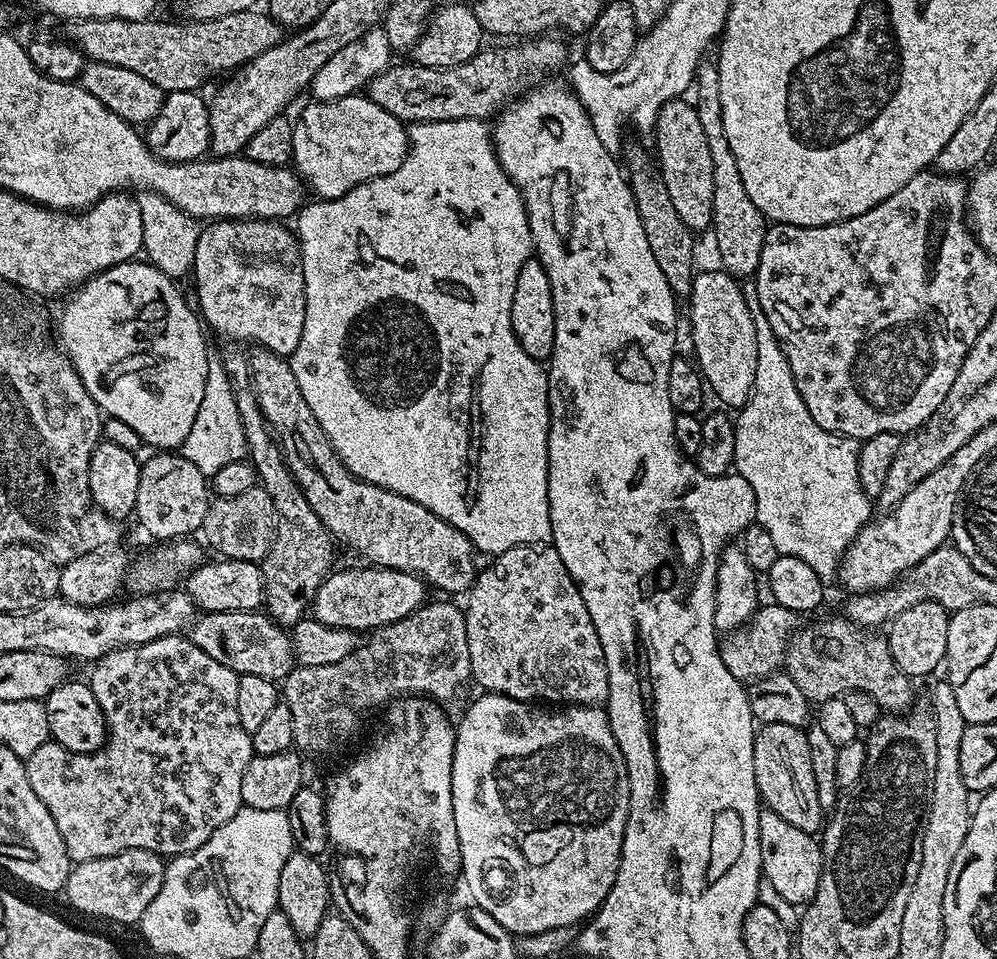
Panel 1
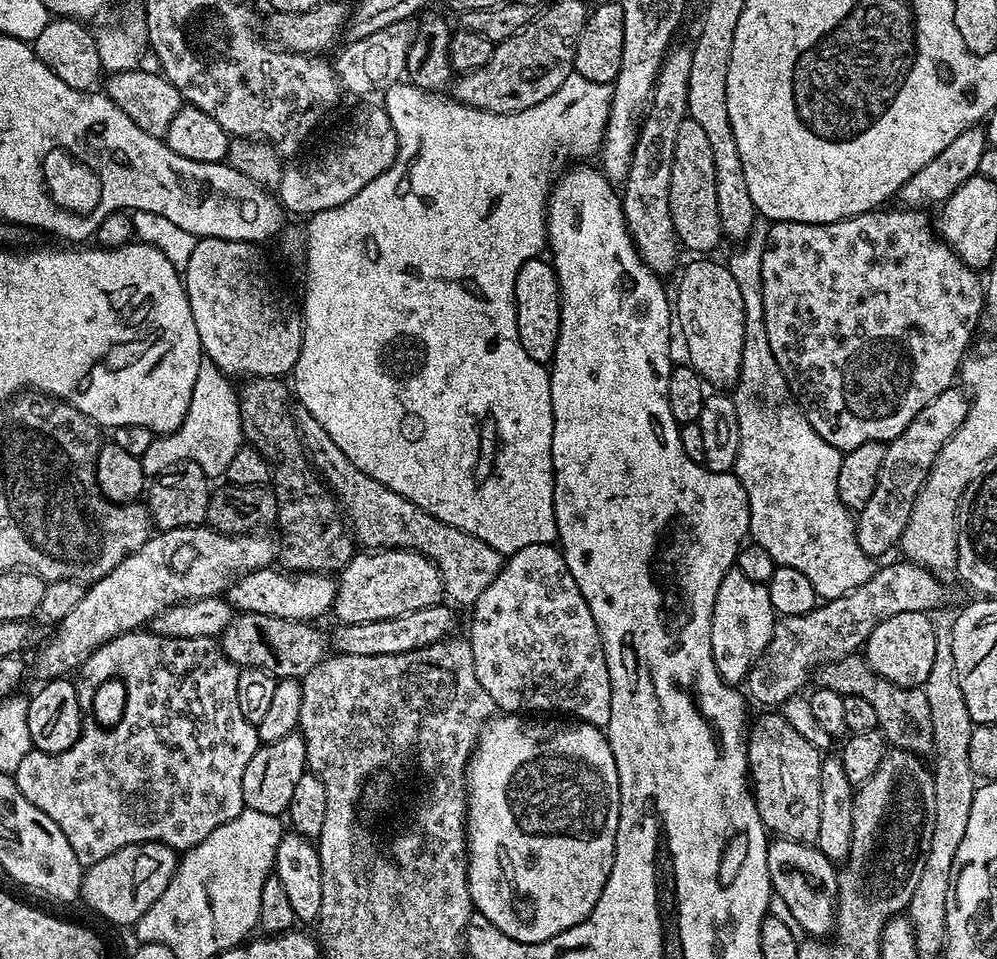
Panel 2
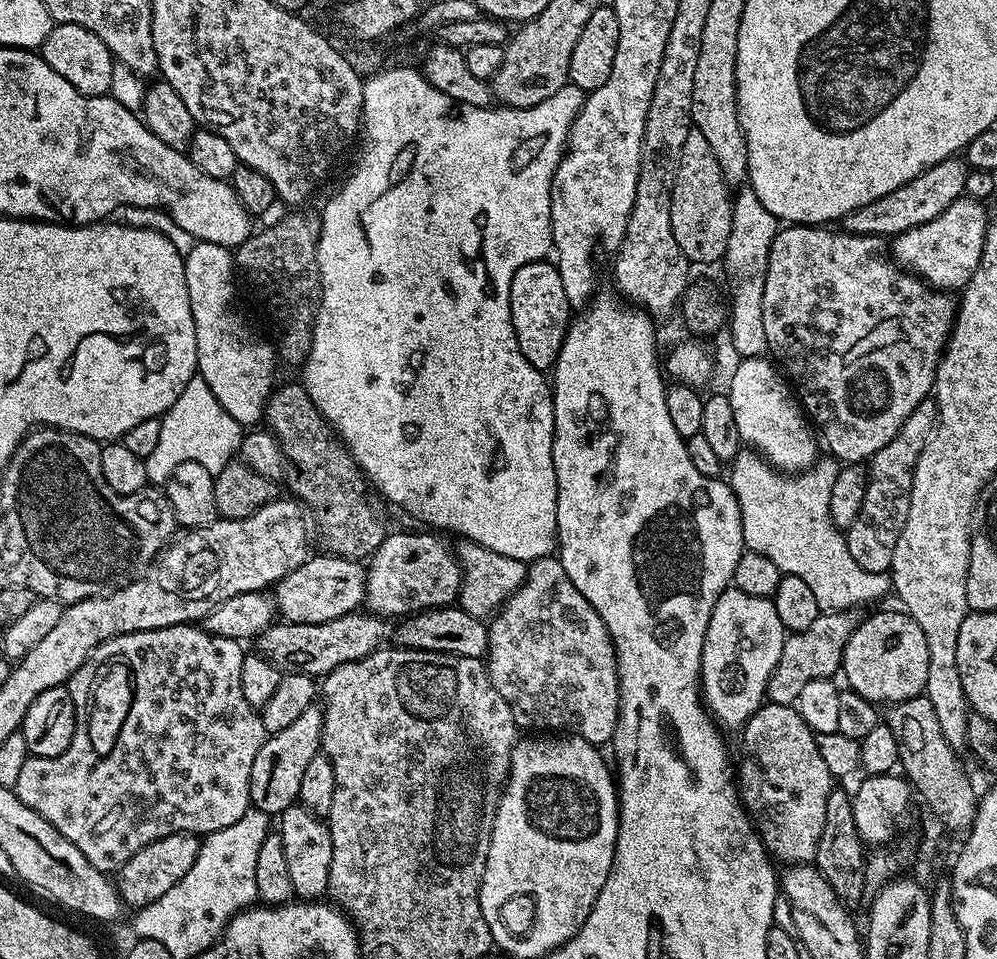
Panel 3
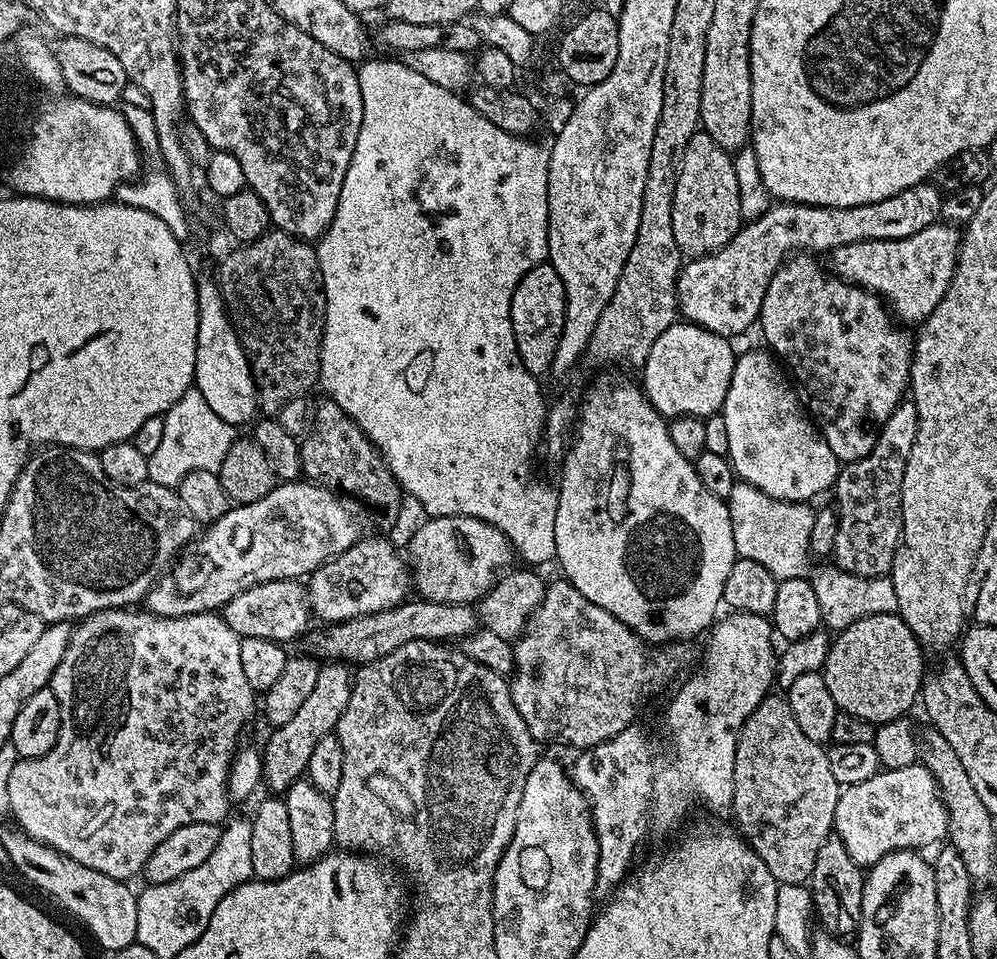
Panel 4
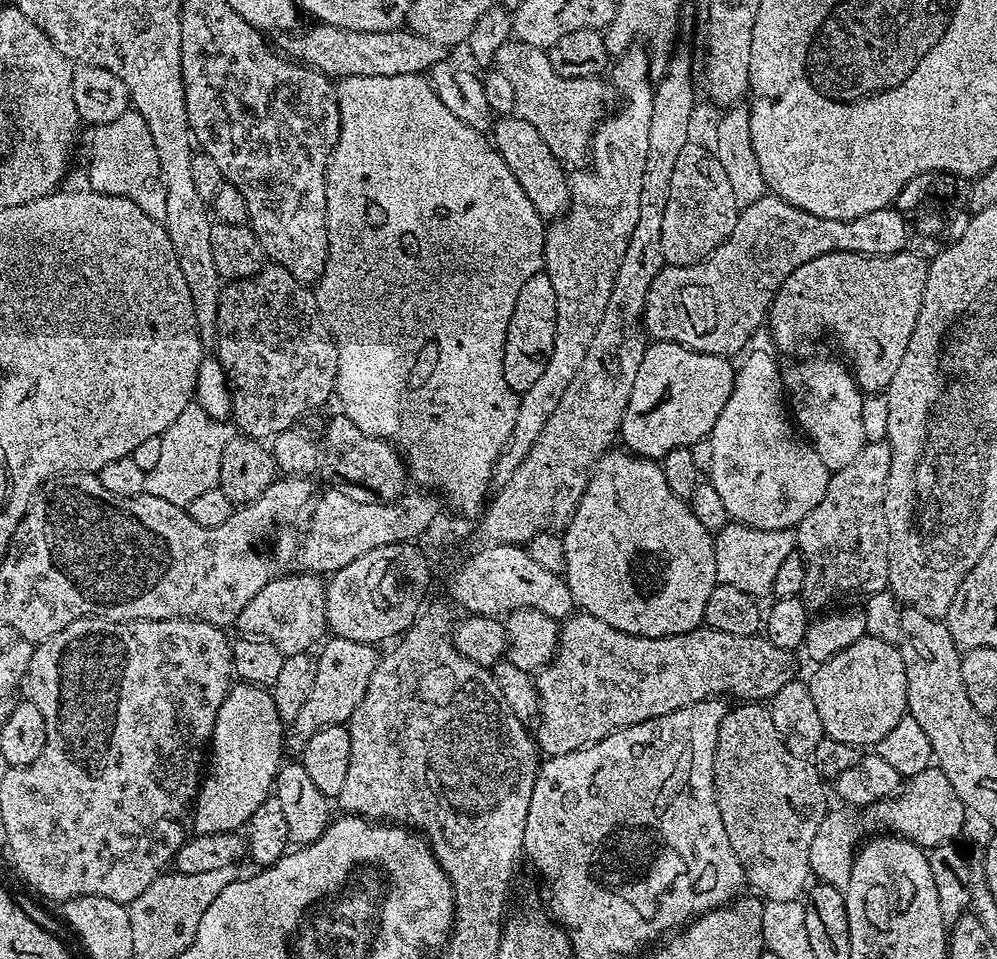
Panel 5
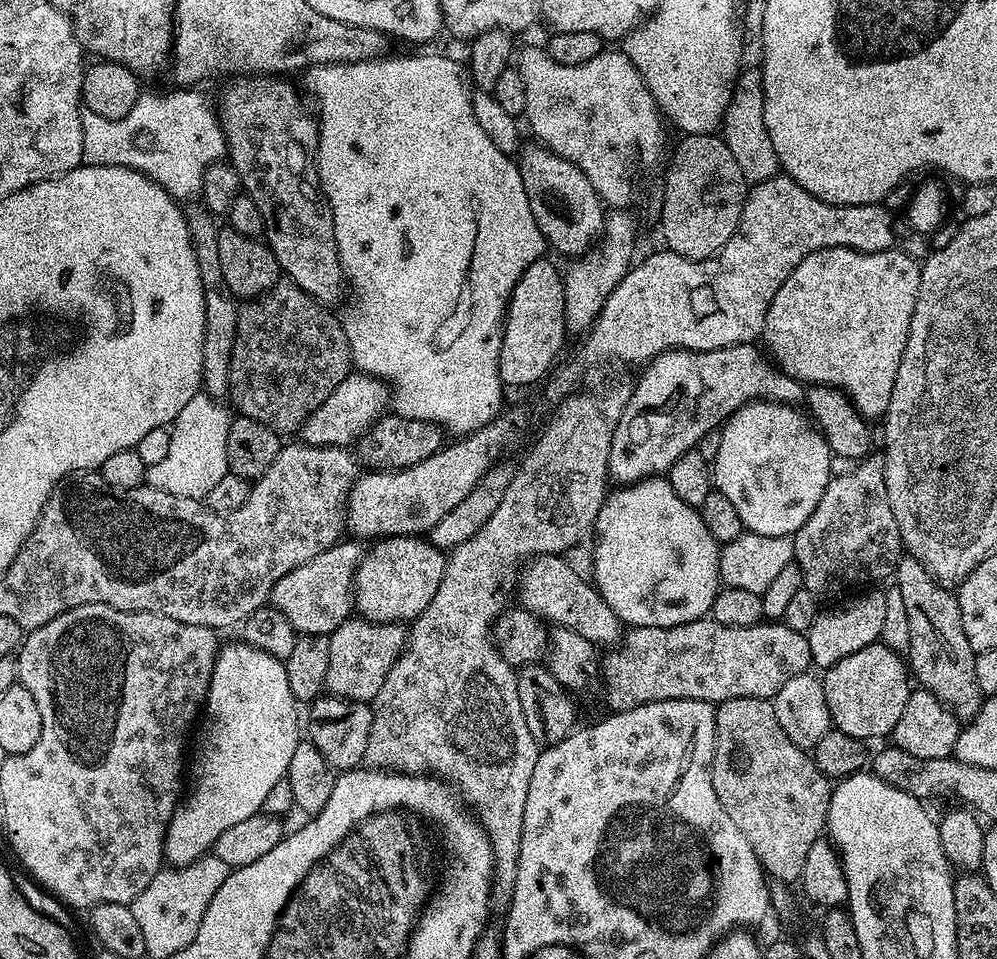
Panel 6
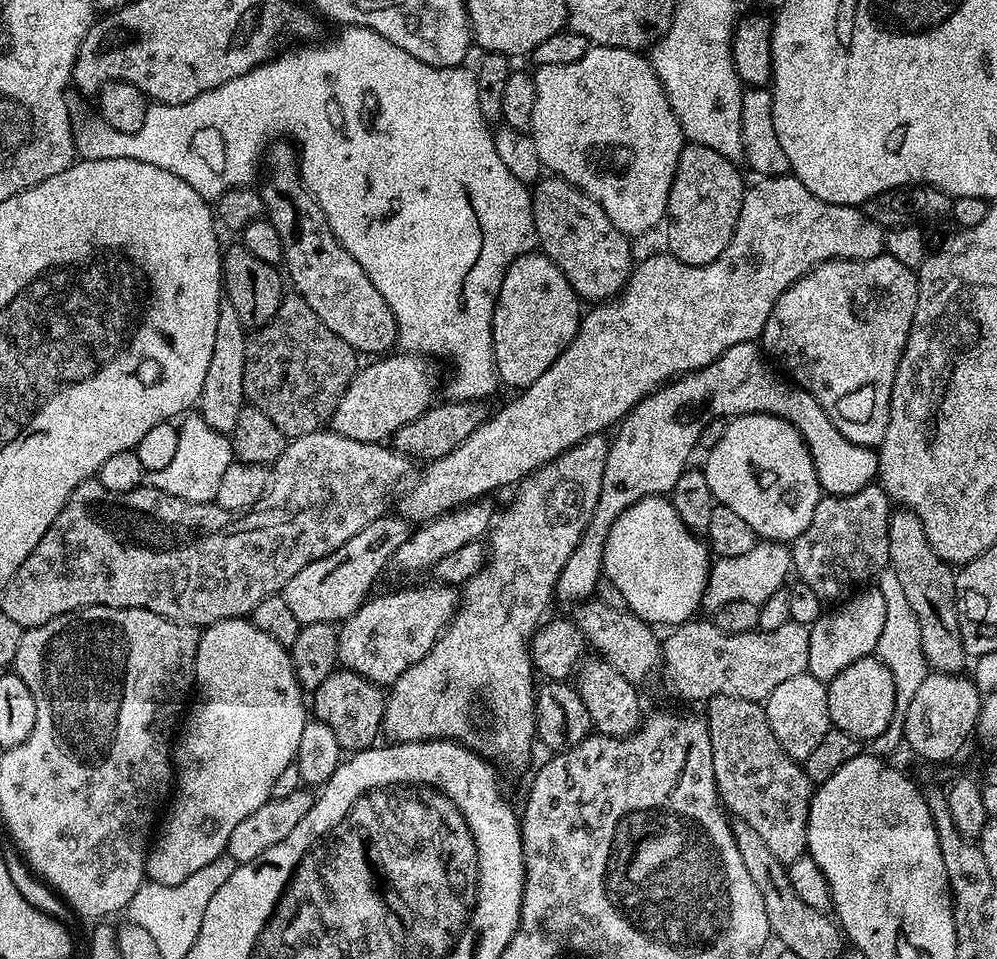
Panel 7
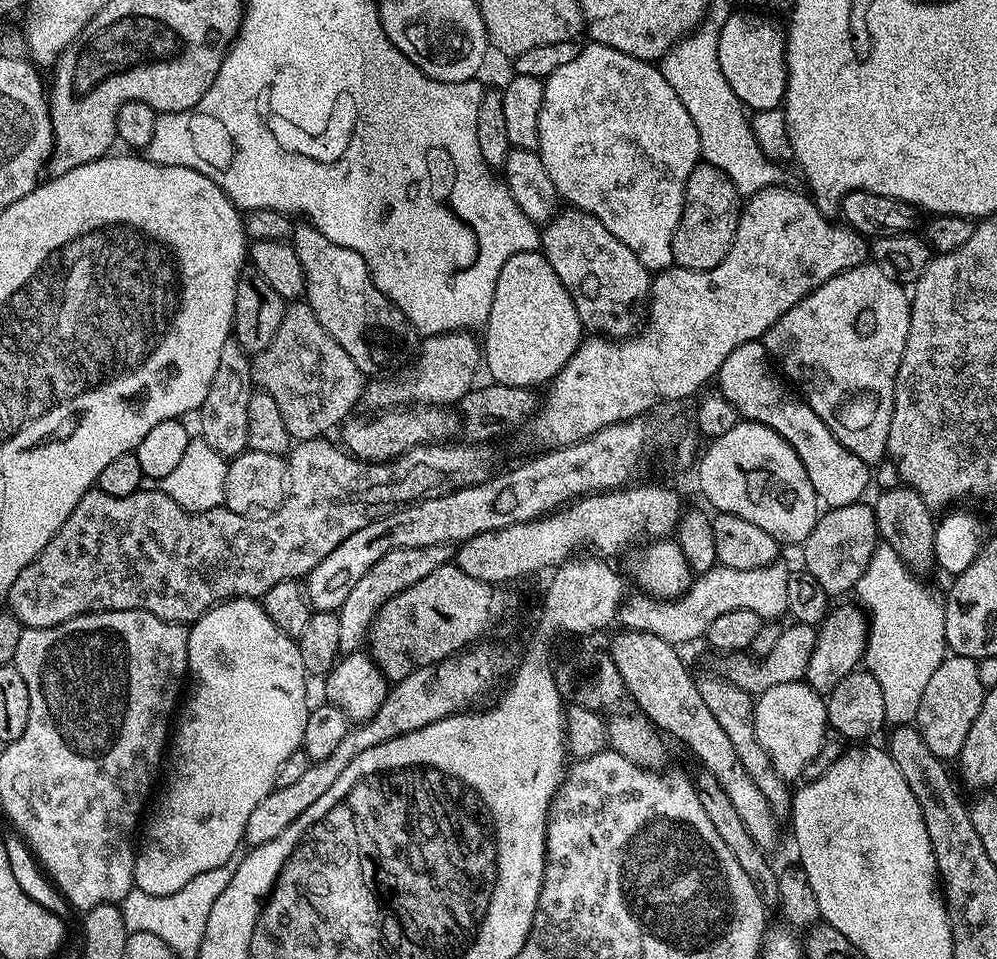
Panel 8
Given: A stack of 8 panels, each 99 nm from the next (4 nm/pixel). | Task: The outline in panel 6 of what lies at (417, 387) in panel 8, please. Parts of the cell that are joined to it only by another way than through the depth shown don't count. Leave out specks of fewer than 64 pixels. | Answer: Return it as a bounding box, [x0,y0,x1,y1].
[298,370,389,448]

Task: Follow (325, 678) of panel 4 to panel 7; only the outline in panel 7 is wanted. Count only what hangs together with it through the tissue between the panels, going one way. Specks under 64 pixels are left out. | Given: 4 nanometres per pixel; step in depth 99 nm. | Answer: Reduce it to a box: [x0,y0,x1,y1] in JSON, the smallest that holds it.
[339,582,458,686]

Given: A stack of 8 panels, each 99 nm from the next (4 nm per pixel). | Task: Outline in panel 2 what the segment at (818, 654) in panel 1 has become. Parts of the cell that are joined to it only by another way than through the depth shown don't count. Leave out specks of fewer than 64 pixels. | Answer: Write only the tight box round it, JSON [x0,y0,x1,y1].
[814,654,933,756]

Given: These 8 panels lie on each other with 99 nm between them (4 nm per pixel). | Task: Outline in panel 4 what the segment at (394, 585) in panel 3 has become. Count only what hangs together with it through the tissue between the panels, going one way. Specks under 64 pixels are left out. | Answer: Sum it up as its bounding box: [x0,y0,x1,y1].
[406,516,514,605]

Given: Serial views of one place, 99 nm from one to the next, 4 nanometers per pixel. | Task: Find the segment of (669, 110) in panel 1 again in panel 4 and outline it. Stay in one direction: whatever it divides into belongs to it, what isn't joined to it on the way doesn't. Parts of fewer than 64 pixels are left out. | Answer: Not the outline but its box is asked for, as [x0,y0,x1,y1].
[672,130,741,257]

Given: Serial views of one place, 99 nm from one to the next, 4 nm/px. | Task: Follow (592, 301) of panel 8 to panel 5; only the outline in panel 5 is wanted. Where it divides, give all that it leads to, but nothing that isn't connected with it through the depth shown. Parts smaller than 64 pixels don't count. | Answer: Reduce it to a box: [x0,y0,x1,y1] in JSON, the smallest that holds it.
[495,114,574,218]

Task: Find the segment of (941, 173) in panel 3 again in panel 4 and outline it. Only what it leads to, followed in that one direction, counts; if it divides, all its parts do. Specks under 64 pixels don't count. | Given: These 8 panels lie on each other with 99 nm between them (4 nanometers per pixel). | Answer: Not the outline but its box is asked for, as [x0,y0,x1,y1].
[676,182,942,338]

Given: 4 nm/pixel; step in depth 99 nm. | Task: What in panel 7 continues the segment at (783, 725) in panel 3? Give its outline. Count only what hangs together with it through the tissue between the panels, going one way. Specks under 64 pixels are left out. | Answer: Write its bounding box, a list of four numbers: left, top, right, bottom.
[706,696,813,865]

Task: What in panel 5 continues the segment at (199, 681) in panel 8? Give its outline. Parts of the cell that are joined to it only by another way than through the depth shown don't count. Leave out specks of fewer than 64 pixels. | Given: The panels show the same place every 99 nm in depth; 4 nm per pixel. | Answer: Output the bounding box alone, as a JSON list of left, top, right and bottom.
[194,683,286,832]

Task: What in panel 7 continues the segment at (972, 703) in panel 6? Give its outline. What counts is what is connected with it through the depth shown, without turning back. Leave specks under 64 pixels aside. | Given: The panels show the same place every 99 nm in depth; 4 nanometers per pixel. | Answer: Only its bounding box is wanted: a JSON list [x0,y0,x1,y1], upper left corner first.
[888,510,970,673]

